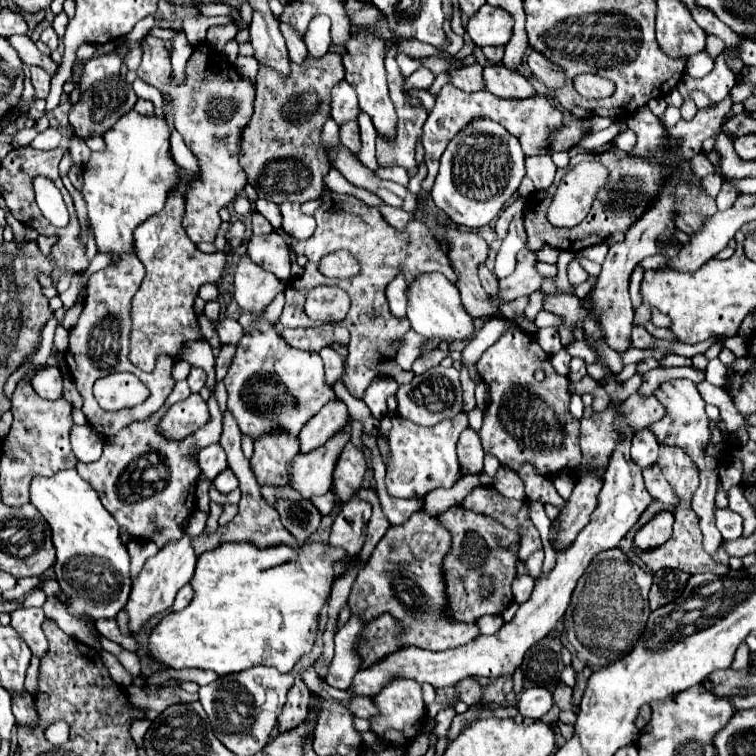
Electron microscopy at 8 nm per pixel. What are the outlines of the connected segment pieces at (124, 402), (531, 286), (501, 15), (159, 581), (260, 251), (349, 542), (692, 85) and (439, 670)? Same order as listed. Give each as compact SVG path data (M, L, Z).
M110 373L93 385L93 394L101 408L131 408L147 399L147 387L131 373Z
M527 249L519 251L517 253L517 267L509 277L499 281L499 297L493 297L493 303L503 305L503 303L509 303L517 297L531 295L533 291L537 291L545 277L535 269L535 263L537 263L535 253L531 253Z
M483 5L467 23L467 33L477 47L507 45L513 35L513 17L493 5Z
M183 535L181 541L167 545L157 555L149 557L145 561L141 573L133 581L133 591L131 591L131 597L125 605L127 627L133 635L137 635L153 615L163 613L165 609L169 609L173 605L177 591L191 581L193 571L195 571L195 563L197 563L197 557L195 557L195 551L191 547L191 537L189 535Z
M271 231L269 235L251 235L247 241L249 257L261 265L263 269L275 273L281 281L289 281L291 277L291 247L289 241Z
M351 497L339 511L331 527L331 545L343 547L349 557L357 555L365 543L365 529L371 517L371 503Z
M719 55L715 59L715 67L709 75L701 77L701 79L691 79L689 75L685 75L679 83L679 93L691 93L695 89L707 93L711 99L725 99L733 87L735 75L733 71L725 65L723 55Z
M627 427L625 439L621 443L617 443L617 451L613 451L613 459L609 461L609 471L605 473L603 489L597 495L597 507L591 515L589 525L577 535L573 547L557 553L555 569L547 577L537 579L531 599L527 603L519 605L511 622L504 623L503 627L491 637L479 635L477 639L469 641L465 647L457 647L457 651L433 653L433 651L425 651L425 649L417 649L417 647L397 649L393 655L385 657L383 661L375 663L373 667L357 671L357 675L353 677L353 683L349 687L349 693L373 697L385 685L389 685L393 679L413 679L421 685L429 683L429 685L433 685L433 689L445 689L445 687L455 685L463 677L513 675L517 665L521 665L527 649L543 639L557 625L557 621L565 615L565 611L571 603L571 593L573 593L579 577L583 575L585 567L591 563L593 555L597 555L599 551L617 547L619 541L631 531L631 527L637 523L641 513L653 501L653 497L647 493L647 489L643 485L641 469L633 467L633 461L629 459L629 439L631 437L633 437L633 433Z

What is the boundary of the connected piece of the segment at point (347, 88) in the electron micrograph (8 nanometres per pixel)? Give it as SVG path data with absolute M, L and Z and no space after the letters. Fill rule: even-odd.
M341 79L333 91L333 101L331 101L331 117L341 125L345 121L351 121L351 119L357 119L359 115L359 103L357 103L357 93L355 89L345 81Z

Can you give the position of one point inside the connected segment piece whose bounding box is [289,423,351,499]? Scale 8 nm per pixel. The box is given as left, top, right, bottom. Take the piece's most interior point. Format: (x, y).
(310, 475)

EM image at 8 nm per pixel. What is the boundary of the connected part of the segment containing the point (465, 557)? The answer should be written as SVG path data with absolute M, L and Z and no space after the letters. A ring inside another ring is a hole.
M451 507L439 515L443 527L451 533L451 553L445 557L445 583L449 591L449 615L463 623L473 623L483 615L501 615L513 601L511 583L515 579L515 551L509 551L513 543L521 541L519 531L507 529L493 517L473 513L465 507ZM489 573L495 581L495 593L487 599L479 595L479 577Z

